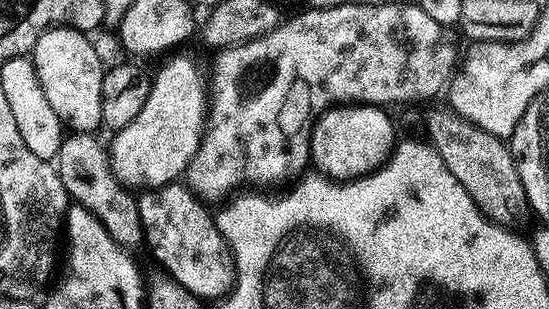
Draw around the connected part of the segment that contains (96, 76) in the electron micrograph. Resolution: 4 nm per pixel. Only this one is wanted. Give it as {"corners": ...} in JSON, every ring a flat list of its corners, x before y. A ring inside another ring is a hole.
{"corners":[[50,26,37,39,31,53,43,94,47,94,47,102,51,102,51,110,55,110,62,125,73,132,96,133,102,127,101,83,105,68,96,46,89,39,77,28]]}

